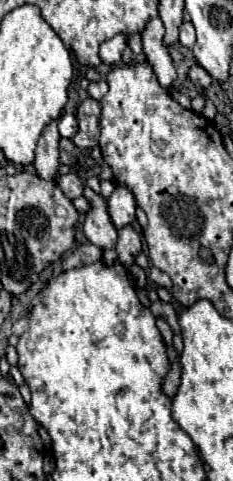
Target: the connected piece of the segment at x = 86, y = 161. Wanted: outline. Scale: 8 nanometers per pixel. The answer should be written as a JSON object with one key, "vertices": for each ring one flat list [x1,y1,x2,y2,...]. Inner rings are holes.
{"vertices":[[69,138,59,140,59,154,61,154,59,162,71,166,79,174,79,178,83,178,83,180,97,176,101,164,103,164,103,156,101,156,99,146,89,148,89,150,81,150]]}

